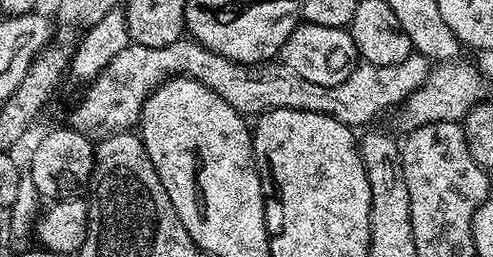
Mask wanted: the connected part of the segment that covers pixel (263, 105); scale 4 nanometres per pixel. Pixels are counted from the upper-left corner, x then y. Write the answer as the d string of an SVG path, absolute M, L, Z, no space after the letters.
M181 36L176 42L166 47L152 48L129 44L125 50L118 52L118 56L114 56L114 60L110 60L110 64L106 64L101 74L87 83L85 90L88 91L85 92L80 107L73 112L71 125L81 132L93 132L92 130L98 129L99 126L105 126L105 131L108 132L135 127L144 113L144 102L161 82L166 82L173 76L187 76L206 84L206 88L222 96L222 100L226 100L230 108L234 108L239 114L245 116L259 116L268 110L290 108L302 112L325 114L338 120L344 126L358 128L358 125L366 121L371 114L380 114L383 110L390 109L391 106L396 108L404 103L428 78L429 69L429 59L425 58L423 54L413 52L406 60L393 66L357 65L350 76L342 80L342 84L327 86L326 84L313 84L303 76L298 76L298 72L294 72L294 68L290 68L283 60L273 60L258 66L241 66L235 62L227 62L225 58L212 54L188 36Z

